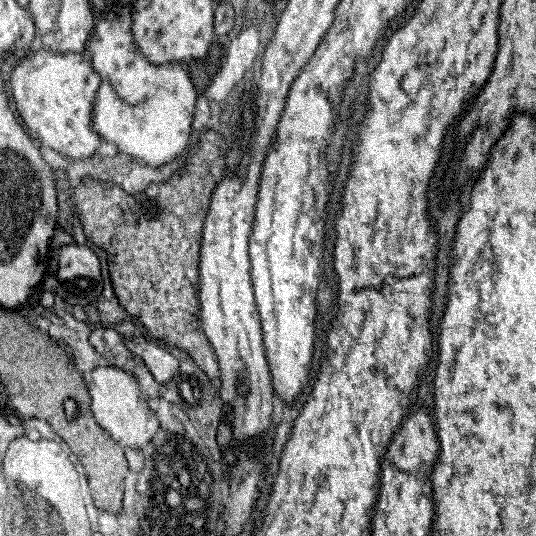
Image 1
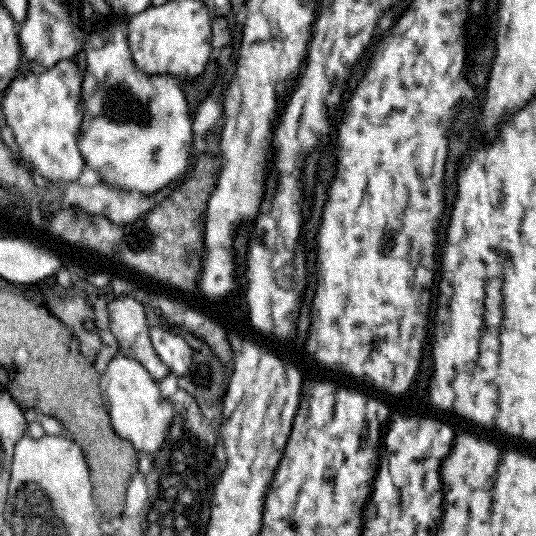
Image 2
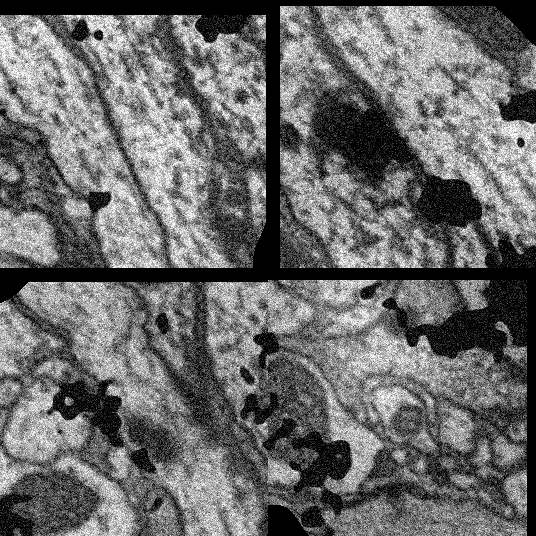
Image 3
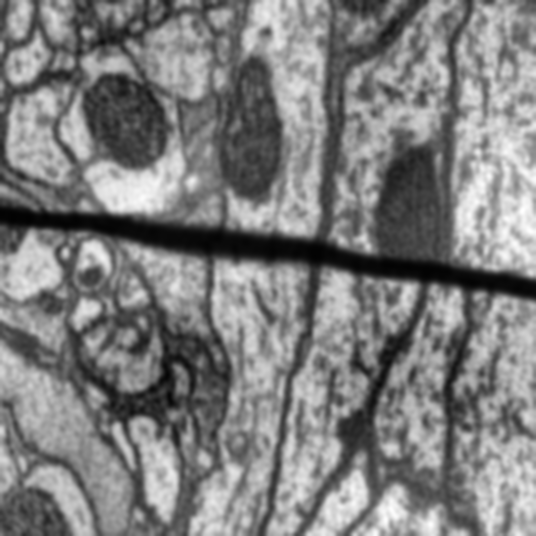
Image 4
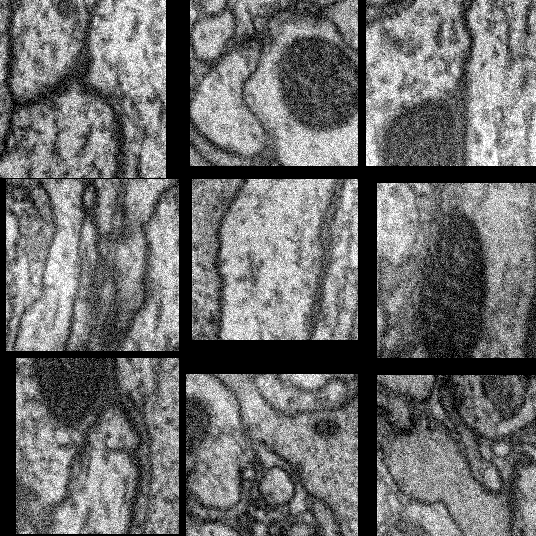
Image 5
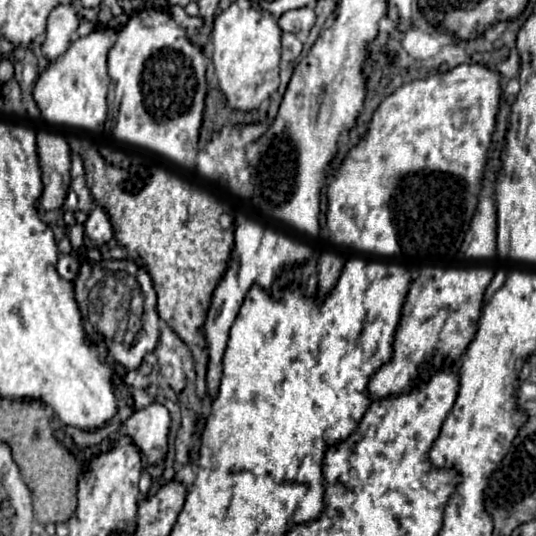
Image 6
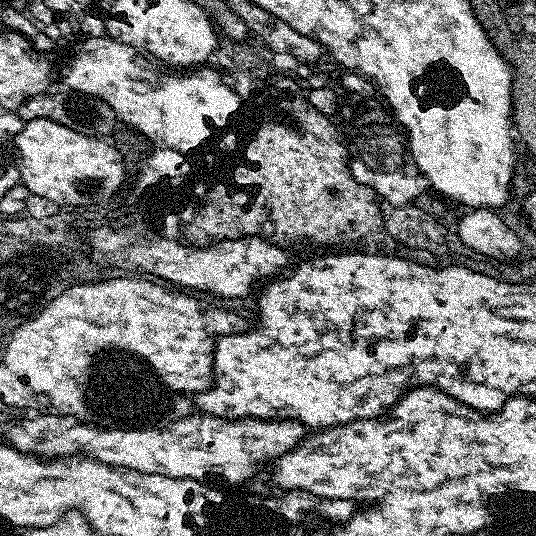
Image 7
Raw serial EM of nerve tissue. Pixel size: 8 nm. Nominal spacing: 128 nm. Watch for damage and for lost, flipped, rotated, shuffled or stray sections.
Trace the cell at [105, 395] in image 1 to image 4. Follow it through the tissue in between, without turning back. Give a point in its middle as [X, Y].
[162, 465]

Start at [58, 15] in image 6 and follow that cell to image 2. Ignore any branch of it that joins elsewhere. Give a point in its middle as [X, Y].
[51, 32]

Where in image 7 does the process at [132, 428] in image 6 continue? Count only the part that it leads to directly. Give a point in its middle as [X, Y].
[483, 231]

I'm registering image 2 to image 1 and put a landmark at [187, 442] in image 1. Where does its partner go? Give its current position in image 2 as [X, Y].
[195, 422]

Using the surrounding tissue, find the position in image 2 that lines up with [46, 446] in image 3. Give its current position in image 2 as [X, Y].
[160, 59]

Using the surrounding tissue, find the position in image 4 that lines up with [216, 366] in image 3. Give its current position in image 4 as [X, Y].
[344, 115]

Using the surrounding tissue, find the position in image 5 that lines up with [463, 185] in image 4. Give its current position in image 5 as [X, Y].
[474, 149]

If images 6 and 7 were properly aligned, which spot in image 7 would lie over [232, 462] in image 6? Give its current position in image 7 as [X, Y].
[474, 311]

